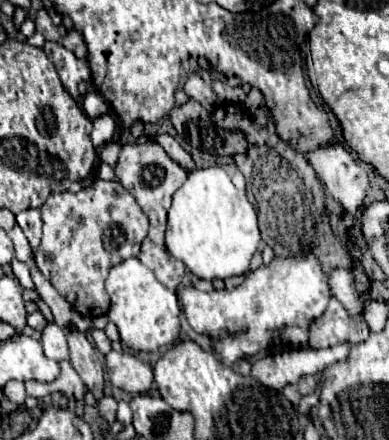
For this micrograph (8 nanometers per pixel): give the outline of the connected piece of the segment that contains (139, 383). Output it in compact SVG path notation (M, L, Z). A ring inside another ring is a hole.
M110 351L106 355L110 383L128 393L148 393L154 383L154 371L148 363L130 353Z

